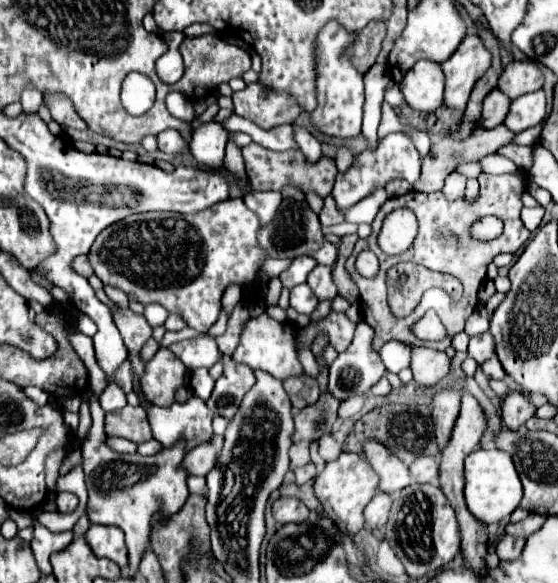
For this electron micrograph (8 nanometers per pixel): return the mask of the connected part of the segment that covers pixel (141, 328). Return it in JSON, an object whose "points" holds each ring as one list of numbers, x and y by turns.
{"points":[[116,307,112,309,112,317,116,327,120,329,120,335,124,339,124,345,130,351,130,359,132,359,132,367,138,373,138,377,144,373,144,363,140,361,140,349,142,345,152,337,152,327,148,325,148,321,144,319,144,315,138,315,130,309,122,309]]}

